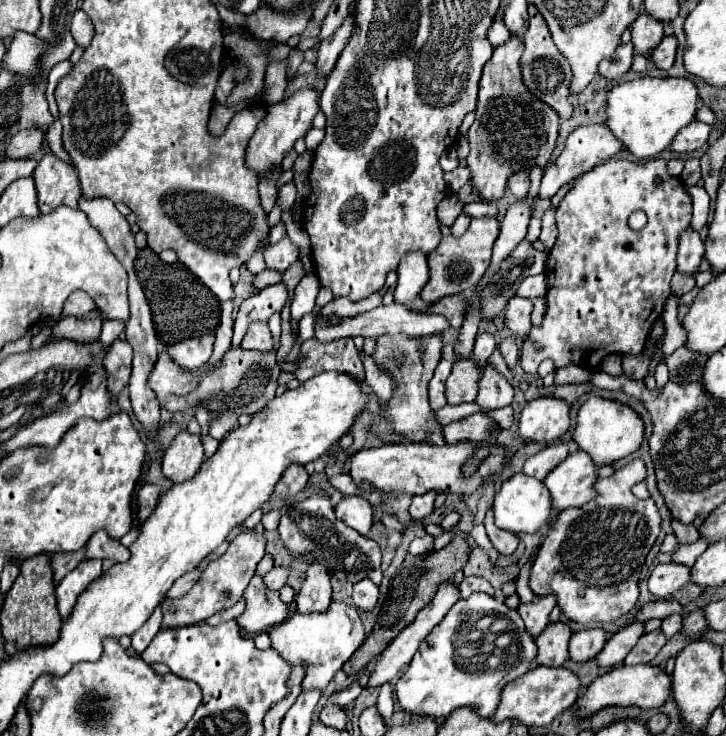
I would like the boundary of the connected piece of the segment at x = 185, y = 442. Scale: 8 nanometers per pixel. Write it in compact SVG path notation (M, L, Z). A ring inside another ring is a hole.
M183 431L173 439L163 455L163 475L173 483L187 481L195 477L203 459L205 453L199 437Z

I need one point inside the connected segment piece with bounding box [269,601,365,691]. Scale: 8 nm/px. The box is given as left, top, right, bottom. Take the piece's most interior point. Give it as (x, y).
(321, 642)

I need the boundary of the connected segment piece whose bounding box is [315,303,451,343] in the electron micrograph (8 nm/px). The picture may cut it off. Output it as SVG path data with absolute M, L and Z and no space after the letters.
M391 303L391 305L379 305L371 311L365 311L353 319L343 319L337 327L325 327L327 317L317 317L315 319L315 337L319 341L333 341L333 339L341 339L341 337L355 337L355 335L363 335L363 337L381 337L381 335L411 335L411 337L431 337L431 335L443 335L451 325L447 321L447 317L443 315L433 315L433 313L419 313L419 311L411 311L403 305Z

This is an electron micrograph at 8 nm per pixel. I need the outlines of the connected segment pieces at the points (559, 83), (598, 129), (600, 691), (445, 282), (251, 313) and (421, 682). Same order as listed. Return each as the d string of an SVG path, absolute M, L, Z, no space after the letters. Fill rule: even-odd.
M529 5L529 29L523 37L523 43L525 43L525 51L521 55L521 69L523 69L523 81L525 81L527 89L535 97L539 97L547 105L551 105L559 113L559 117L563 117L563 119L571 117L573 111L575 111L575 105L569 103L569 97L571 97L571 89L569 89L571 67L569 67L567 59L561 55L561 51L557 51L557 47L553 43L553 37L549 35L549 27L547 27L543 15L533 5Z
M605 123L577 127L567 137L567 143L565 143L563 153L551 165L545 167L545 175L543 175L543 181L541 181L539 195L541 197L553 197L565 183L569 183L571 179L575 179L575 177L583 175L585 171L593 169L597 163L605 163L607 159L615 157L621 149L623 149L623 143L613 135L613 131L609 131L609 127L605 127Z
M635 665L635 667L615 667L609 673L597 677L585 691L583 697L579 697L579 701L575 703L575 707L579 709L581 717L593 715L603 707L611 707L611 705L619 705L619 707L627 707L627 705L637 705L641 709L659 709L667 699L671 697L671 675L667 675L667 671L663 671L661 667L653 667L653 665Z
M479 217L471 219L469 229L461 237L445 237L441 239L439 247L429 255L429 283L421 291L421 299L427 303L437 303L443 297L471 291L477 281L483 277L489 259L491 259L491 249L501 231L501 225L497 217Z
M277 283L273 287L265 287L265 291L257 291L257 295L249 295L237 311L235 333L233 333L231 343L239 347L249 323L267 321L273 311L281 311L285 301L287 301L287 289L281 283Z
M473 593L469 599L459 599L443 621L431 629L407 671L395 683L395 693L399 705L413 715L445 719L459 707L475 705L481 717L493 717L503 687L525 675L535 657L535 639L525 631L517 609L509 609L485 593ZM467 667L477 669L469 671Z

